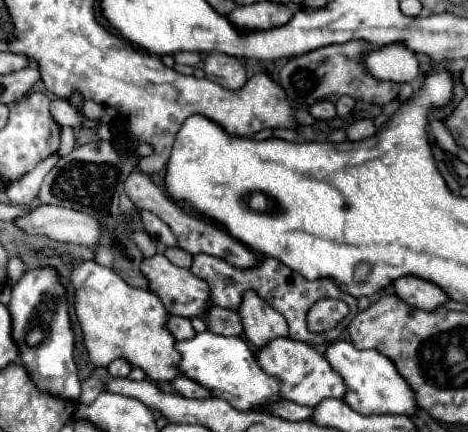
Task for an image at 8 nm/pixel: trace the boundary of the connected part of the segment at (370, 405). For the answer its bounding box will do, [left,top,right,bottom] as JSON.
[325,340,419,416]

